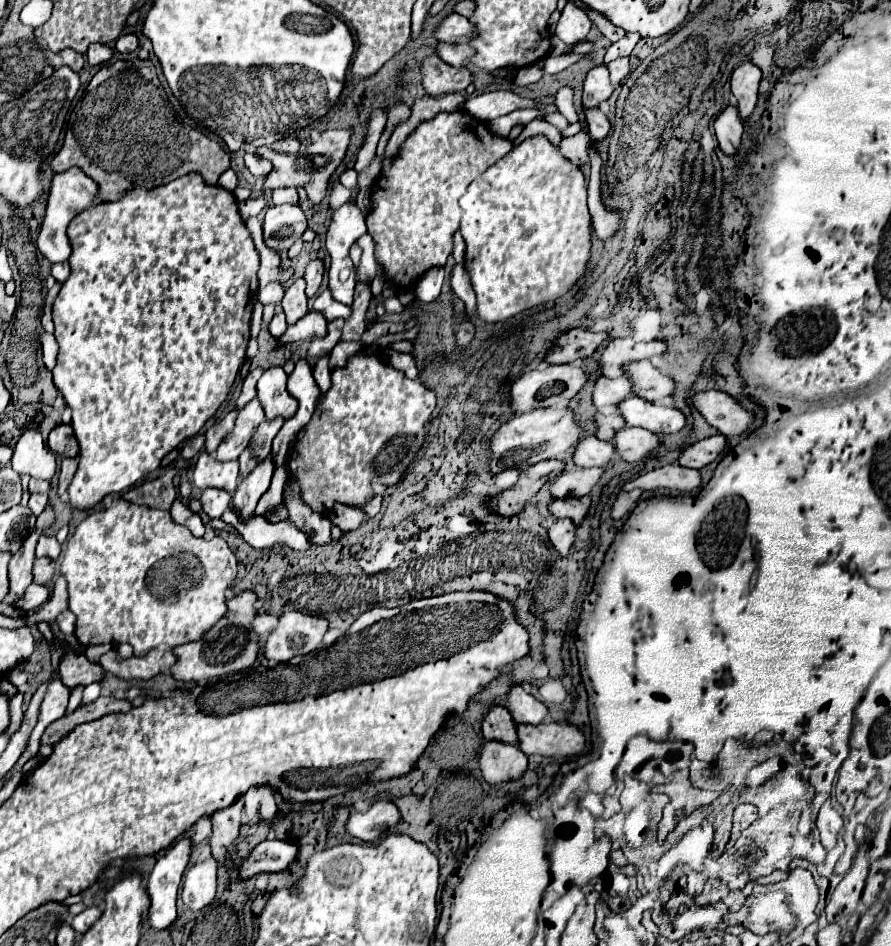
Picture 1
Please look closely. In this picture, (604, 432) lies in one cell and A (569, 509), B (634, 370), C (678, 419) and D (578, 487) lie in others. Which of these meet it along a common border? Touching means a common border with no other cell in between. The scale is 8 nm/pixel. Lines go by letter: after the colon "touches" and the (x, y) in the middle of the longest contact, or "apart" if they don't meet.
A: apart
B: apart
C: touches (620, 417)
D: apart

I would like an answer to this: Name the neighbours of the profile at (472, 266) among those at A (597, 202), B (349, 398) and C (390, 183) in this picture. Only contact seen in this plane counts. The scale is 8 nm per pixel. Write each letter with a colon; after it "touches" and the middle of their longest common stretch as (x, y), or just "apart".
A: touches (587, 203)
B: apart
C: touches (474, 180)

